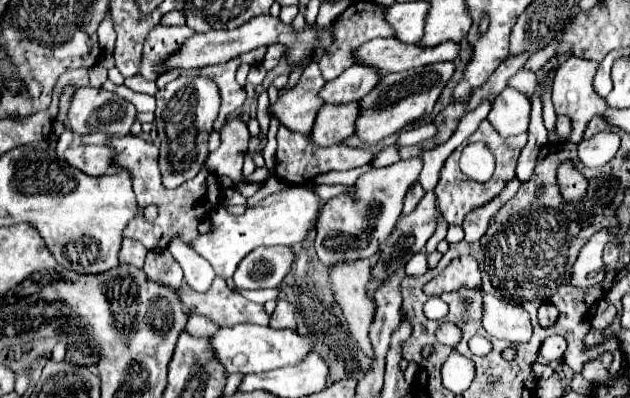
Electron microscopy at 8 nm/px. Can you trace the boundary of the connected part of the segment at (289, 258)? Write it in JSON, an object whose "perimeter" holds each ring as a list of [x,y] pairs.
{"perimeter":[[[261,246],[251,250],[237,266],[233,282],[239,290],[277,288],[287,272],[291,272],[295,252],[291,246]]]}

